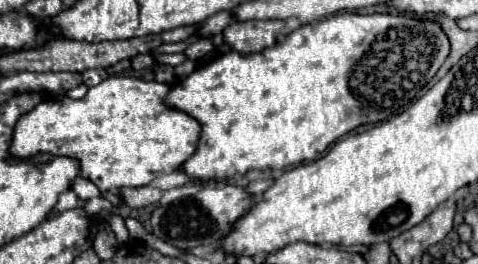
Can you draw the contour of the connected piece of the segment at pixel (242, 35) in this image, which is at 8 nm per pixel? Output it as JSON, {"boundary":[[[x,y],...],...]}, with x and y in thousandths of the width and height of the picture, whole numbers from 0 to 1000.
{"boundary":[[[517,76],[492,83],[471,106],[471,159],[496,197],[538,197],[554,189],[554,174],[571,174],[579,159],[579,129],[592,114],[596,83],[588,76]]]}

